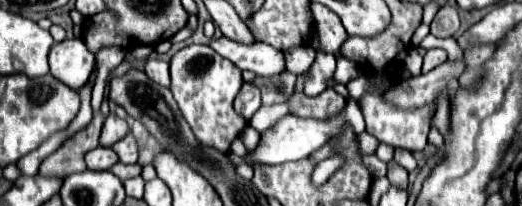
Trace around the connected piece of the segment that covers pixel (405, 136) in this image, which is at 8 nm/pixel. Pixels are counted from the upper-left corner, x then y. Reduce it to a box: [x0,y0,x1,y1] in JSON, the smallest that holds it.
[359,78,433,151]

